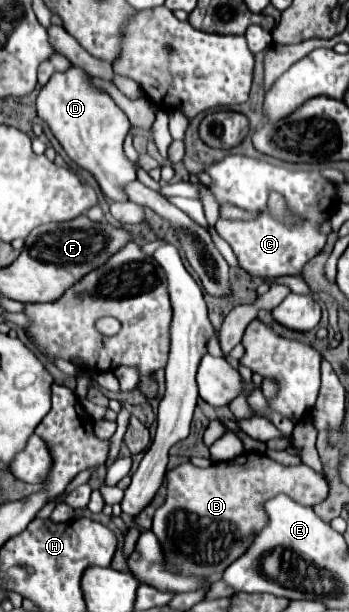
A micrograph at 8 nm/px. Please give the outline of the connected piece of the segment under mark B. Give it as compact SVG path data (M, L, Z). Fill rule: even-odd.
M248 451L240 457L224 463L212 463L206 469L200 469L192 463L182 463L176 469L170 471L170 481L166 489L164 503L156 509L152 517L152 531L156 533L166 569L170 573L178 573L184 577L204 577L208 581L216 581L222 577L222 571L246 551L250 545L250 539L266 525L266 513L262 511L262 503L278 493L290 495L294 501L302 505L314 507L316 503L324 501L328 495L328 485L324 475L316 473L312 467L300 463L300 465L282 465L272 461L266 455Z

